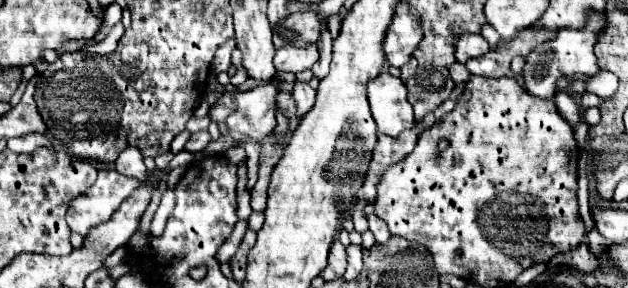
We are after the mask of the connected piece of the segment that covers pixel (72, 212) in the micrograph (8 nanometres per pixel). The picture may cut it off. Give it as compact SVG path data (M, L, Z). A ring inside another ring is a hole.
M100 170L98 180L84 196L78 196L66 214L72 232L88 234L92 224L106 222L114 210L126 200L126 196L138 188L138 180L124 178L116 170Z

